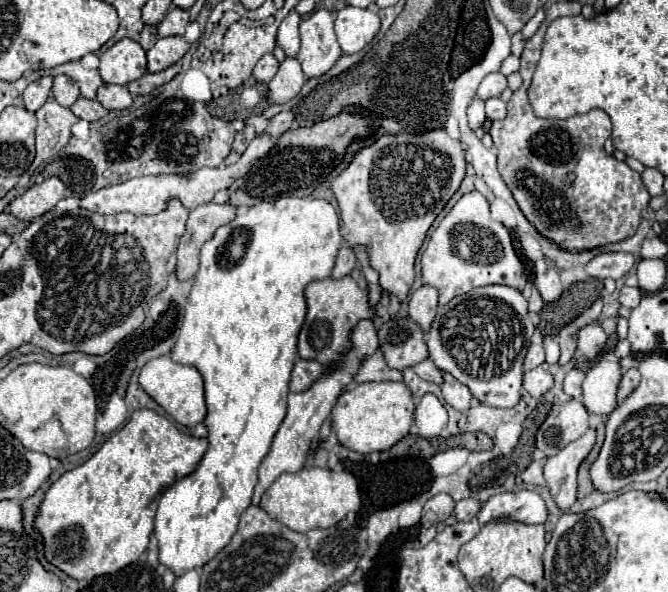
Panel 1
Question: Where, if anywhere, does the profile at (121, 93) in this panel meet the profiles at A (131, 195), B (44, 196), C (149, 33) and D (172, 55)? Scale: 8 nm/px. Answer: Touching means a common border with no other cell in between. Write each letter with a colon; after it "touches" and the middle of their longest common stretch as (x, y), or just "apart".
A: apart
B: apart
C: apart
D: apart

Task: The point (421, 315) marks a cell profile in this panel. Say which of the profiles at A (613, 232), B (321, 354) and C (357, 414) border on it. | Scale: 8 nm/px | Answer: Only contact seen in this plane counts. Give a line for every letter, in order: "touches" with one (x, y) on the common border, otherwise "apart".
A: apart
B: apart
C: apart

